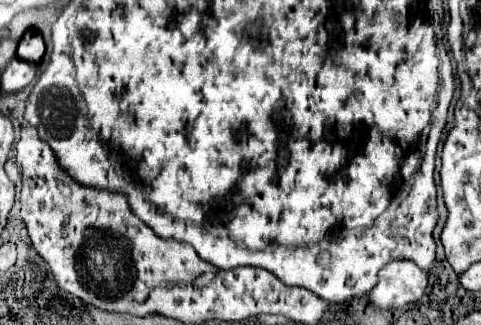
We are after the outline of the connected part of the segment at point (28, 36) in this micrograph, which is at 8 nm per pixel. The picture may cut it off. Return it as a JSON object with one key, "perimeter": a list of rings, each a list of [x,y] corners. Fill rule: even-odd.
{"perimeter":[[[28,29],[24,33],[24,37],[18,41],[18,53],[16,53],[20,59],[24,61],[32,61],[32,63],[38,63],[44,55],[44,39],[38,31],[34,29]]]}

